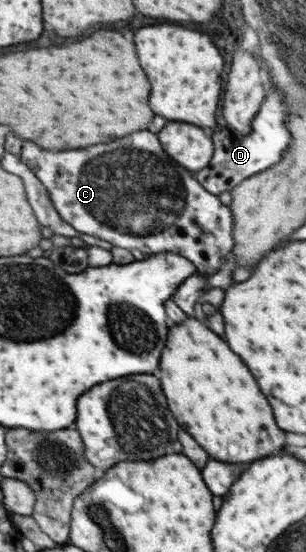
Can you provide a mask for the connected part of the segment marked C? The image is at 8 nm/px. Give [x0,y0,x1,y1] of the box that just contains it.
[20,131,234,276]

